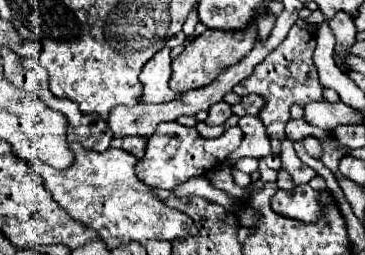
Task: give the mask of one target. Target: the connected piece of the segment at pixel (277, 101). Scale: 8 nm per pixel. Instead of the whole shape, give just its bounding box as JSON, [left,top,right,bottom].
[232,24,324,142]

